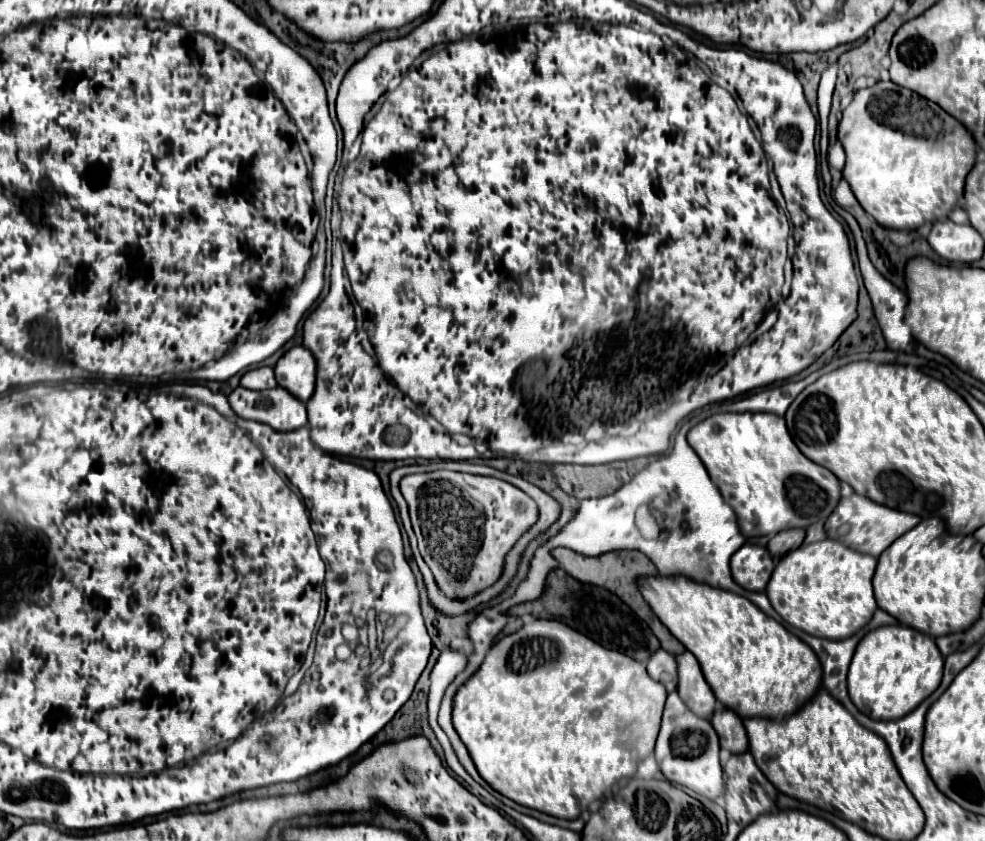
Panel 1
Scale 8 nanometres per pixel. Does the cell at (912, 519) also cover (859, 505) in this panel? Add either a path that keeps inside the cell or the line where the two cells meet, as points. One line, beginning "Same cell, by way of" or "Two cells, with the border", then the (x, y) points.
Same cell, by way of (885, 513)

